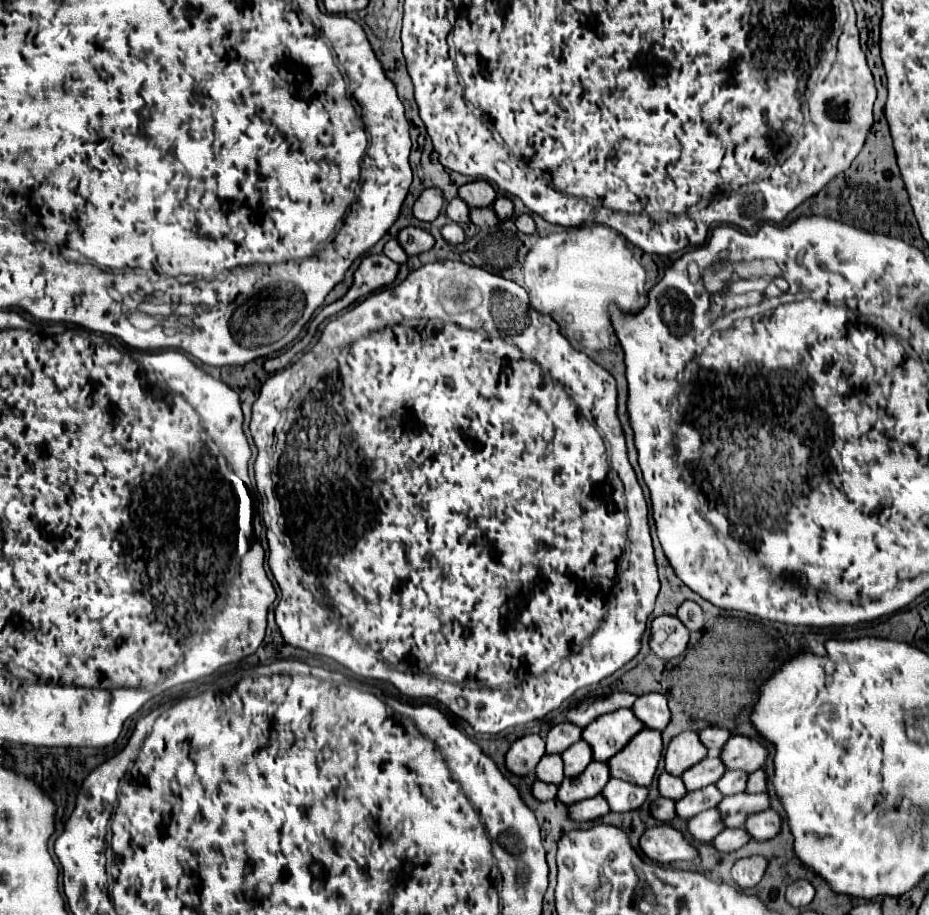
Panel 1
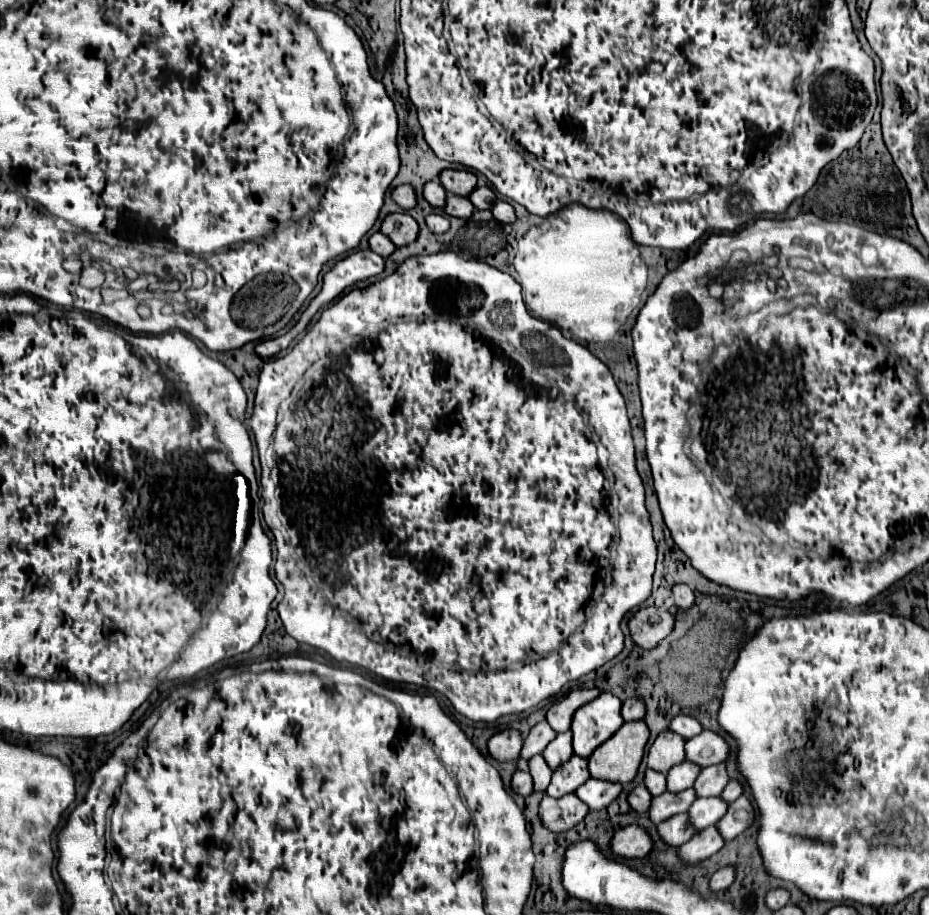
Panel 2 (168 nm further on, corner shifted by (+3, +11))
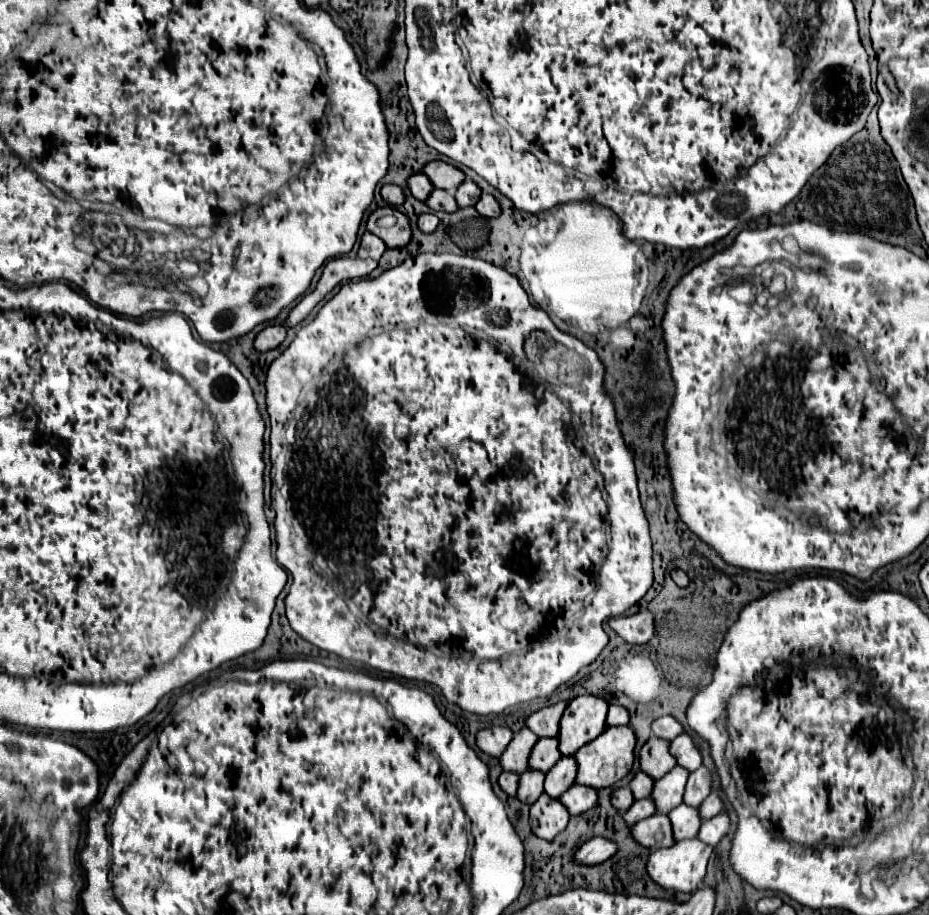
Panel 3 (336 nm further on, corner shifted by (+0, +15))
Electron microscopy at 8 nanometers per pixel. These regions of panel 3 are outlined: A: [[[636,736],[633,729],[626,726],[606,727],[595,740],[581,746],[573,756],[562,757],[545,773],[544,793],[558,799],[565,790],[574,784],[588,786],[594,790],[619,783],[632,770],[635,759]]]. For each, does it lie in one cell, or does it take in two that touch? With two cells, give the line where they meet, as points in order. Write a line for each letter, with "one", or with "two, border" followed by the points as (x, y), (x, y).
A: two, border (571, 757), (576, 763), (574, 783)

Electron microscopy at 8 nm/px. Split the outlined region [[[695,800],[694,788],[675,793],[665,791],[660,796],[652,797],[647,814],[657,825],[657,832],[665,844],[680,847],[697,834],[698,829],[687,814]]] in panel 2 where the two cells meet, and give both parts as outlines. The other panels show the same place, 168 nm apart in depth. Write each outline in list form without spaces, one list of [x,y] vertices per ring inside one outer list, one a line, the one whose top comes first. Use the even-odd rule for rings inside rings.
[[[694,788],[675,793],[665,791],[660,796],[652,797],[647,814],[656,825],[660,825],[671,816],[688,812],[695,800],[697,800],[697,795]]]
[[[687,812],[671,816],[657,827],[657,832],[663,842],[671,847],[680,847],[682,844],[686,844],[686,841],[690,841],[698,832],[698,829],[690,822]]]

